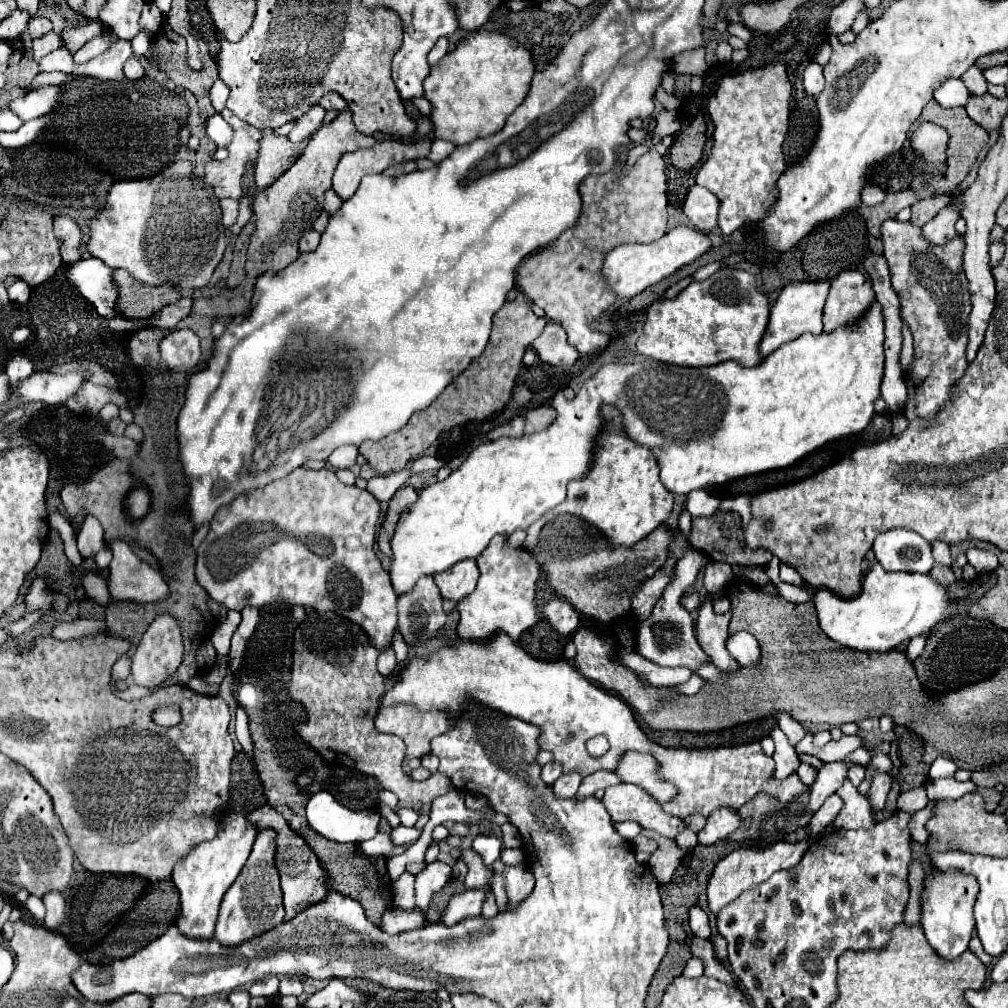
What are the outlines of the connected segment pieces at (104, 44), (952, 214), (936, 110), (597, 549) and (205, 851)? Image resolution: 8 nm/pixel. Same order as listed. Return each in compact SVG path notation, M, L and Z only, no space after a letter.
M114 35L94 37L84 44L74 55L76 64L82 64L101 55L109 49L111 44L117 39Z
M945 206L937 218L933 218L931 222L927 222L923 226L923 238L929 244L935 246L945 246L945 242L951 242L953 238L963 238L957 230L955 230L955 222L957 222L959 214L953 206Z
M931 100L931 102L925 106L925 110L921 112L921 116L919 116L911 127L911 130L909 130L909 135L917 130L919 124L923 122L933 122L933 124L937 124L937 126L941 126L941 128L945 128L945 130L949 132L949 152L947 152L947 164L949 164L949 168L947 168L943 178L935 178L938 182L934 184L934 190L931 194L947 194L947 196L951 196L951 194L957 192L959 184L967 178L967 174L969 174L971 166L975 164L979 152L987 146L989 134L969 118L969 114L965 112L965 108L943 110L941 106L937 106L935 100Z
M559 514L543 526L539 544L529 550L529 554L537 562L549 588L555 590L559 598L571 602L571 606L585 616L601 622L611 622L629 612L629 596L637 592L645 578L651 578L665 564L669 540L671 534L659 526L649 538L645 538L645 542L639 542L639 546L629 550L609 550L593 526L581 522L577 516Z
M235 812L225 814L219 820L217 836L213 840L197 844L187 856L183 856L173 868L173 882L181 894L181 914L177 918L177 928L191 938L211 938L219 914L221 900L231 886L231 882L239 876L245 866L253 842L257 836L257 824L249 820L247 814Z

